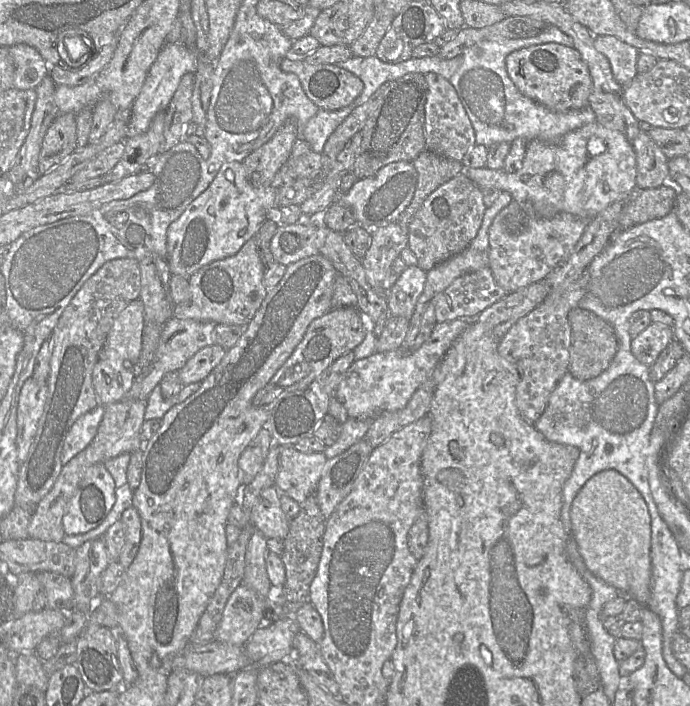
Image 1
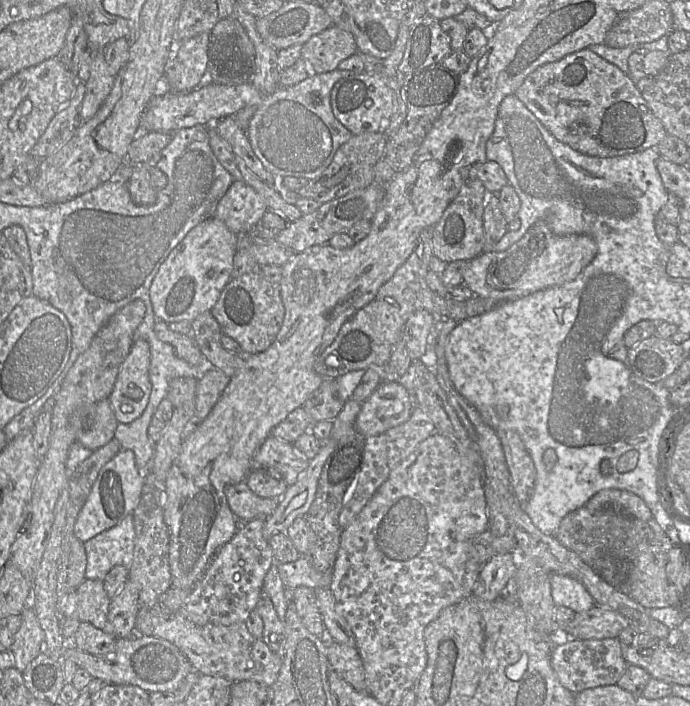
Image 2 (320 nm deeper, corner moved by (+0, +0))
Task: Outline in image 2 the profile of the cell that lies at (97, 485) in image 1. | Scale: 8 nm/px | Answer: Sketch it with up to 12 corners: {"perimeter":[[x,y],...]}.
{"perimeter":[[121,449],[101,468],[78,514],[84,543],[132,514],[144,474]]}

